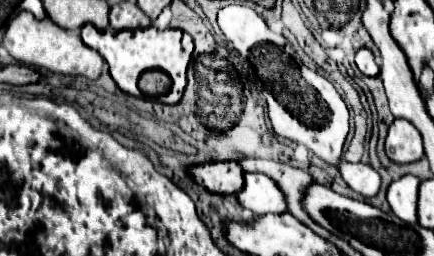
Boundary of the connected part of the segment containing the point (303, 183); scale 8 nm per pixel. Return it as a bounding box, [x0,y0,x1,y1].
[239,159,315,219]

